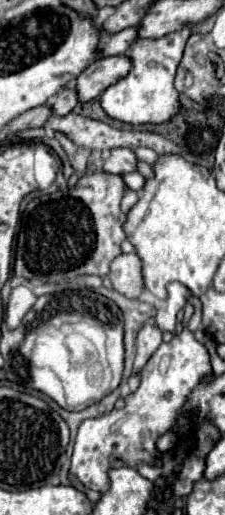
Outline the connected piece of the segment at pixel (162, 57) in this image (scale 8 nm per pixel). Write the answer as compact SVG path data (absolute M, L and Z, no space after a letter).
M183 28L179 32L155 40L137 40L129 48L129 58L133 60L131 72L101 94L103 110L113 120L127 124L161 124L179 114L181 102L179 102L179 92L173 86L173 78L189 34L191 34L189 28Z

